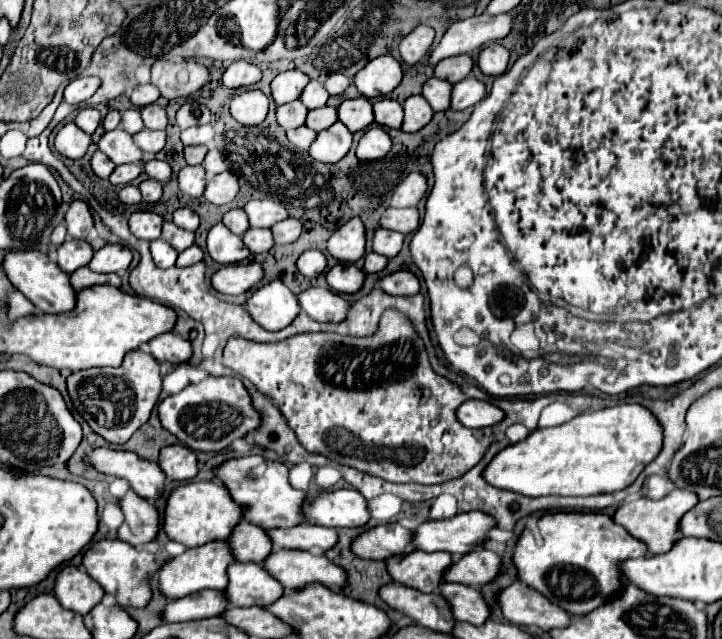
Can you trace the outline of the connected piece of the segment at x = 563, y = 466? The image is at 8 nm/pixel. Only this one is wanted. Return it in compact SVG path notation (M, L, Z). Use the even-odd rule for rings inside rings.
M624 403L576 415L558 427L538 427L522 443L500 451L486 467L484 477L494 487L526 497L602 495L628 487L644 465L660 453L660 443L662 431L656 417L642 405Z

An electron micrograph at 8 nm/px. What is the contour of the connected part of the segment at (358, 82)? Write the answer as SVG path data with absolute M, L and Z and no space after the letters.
M384 55L384 57L372 59L364 67L364 71L360 71L360 75L356 75L354 85L368 99L386 97L400 85L402 75L404 73L402 73L400 63L392 55Z

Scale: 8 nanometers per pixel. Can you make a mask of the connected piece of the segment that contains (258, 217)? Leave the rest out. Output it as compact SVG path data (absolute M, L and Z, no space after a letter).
M262 199L262 201L248 201L244 205L244 211L250 217L250 229L271 229L278 221L288 219L288 211L284 209L282 203L272 201L272 199Z

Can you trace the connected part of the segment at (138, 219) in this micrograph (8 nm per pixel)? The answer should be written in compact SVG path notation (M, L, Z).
M136 211L130 215L130 231L134 237L154 241L162 233L164 219L152 211Z

